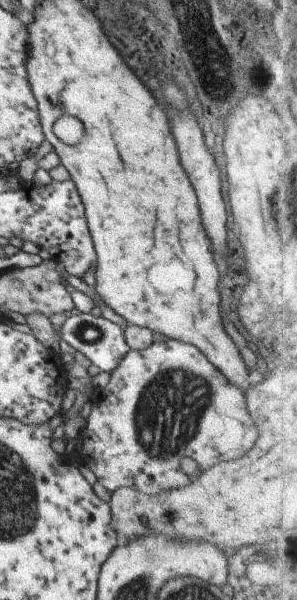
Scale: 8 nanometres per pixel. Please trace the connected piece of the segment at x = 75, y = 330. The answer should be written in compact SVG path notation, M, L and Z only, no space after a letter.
M82 312L80 315L67 318L60 327L60 334L73 349L83 354L91 365L97 365L101 371L112 372L130 350L124 338L124 331L119 325L91 312Z

